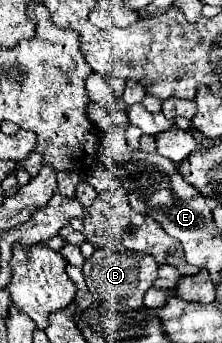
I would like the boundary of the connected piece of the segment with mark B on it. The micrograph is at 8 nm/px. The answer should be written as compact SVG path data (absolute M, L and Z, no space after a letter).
M96 248L92 258L88 258L82 266L88 290L102 300L106 306L114 306L116 310L138 310L144 302L146 290L158 278L158 264L152 256L144 252L132 250L108 250Z

